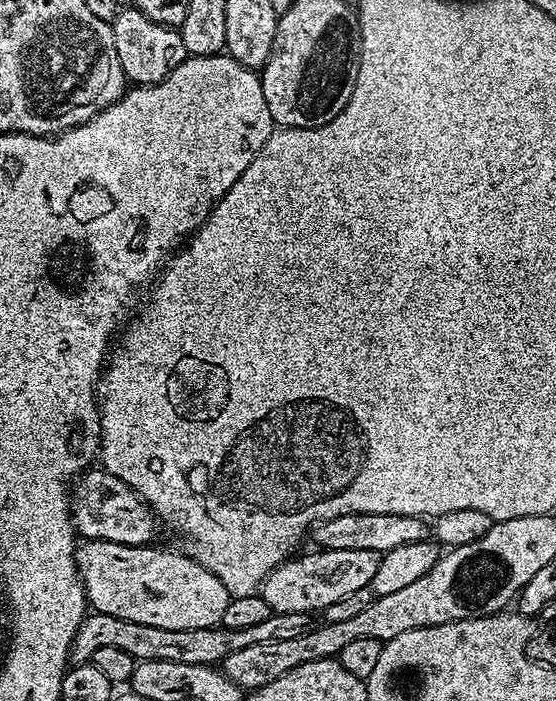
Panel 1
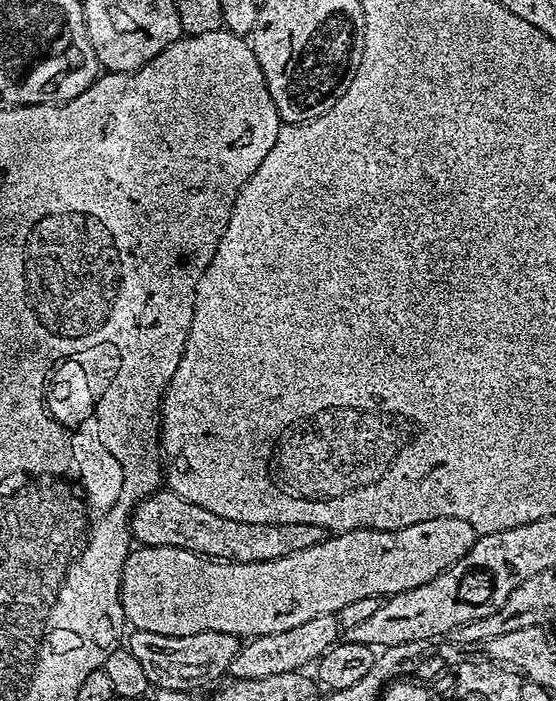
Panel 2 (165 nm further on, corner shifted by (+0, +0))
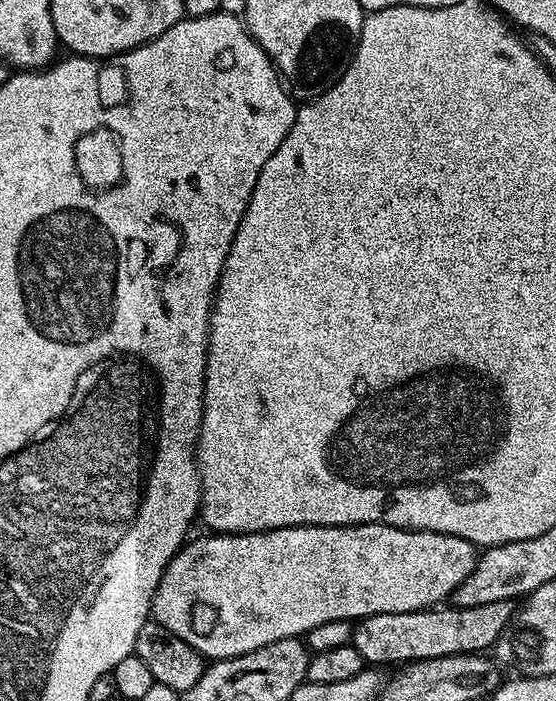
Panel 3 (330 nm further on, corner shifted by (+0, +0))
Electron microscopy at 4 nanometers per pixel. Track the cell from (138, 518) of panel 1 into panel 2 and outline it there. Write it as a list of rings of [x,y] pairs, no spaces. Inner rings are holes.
[[[171,490],[154,492],[140,501],[132,510],[130,531],[133,541],[145,548],[174,546],[178,550],[190,550],[199,556],[234,564],[286,558],[286,554],[310,550],[310,546],[318,546],[326,538],[326,528],[322,524],[238,522],[234,518],[222,518],[222,514],[214,514],[214,510],[205,510]]]

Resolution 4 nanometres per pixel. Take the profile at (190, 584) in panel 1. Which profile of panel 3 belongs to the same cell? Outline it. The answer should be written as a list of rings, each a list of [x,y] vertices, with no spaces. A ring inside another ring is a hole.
[[[309,524],[307,528],[275,528],[269,532],[225,532],[223,534],[207,534],[189,539],[184,547],[176,553],[176,557],[168,563],[164,577],[158,582],[156,593],[152,599],[151,615],[154,620],[165,627],[172,635],[188,643],[203,658],[215,662],[234,658],[242,654],[250,654],[250,650],[258,650],[262,646],[270,646],[270,642],[278,642],[291,636],[300,638],[314,626],[322,626],[322,622],[335,620],[351,620],[353,622],[374,614],[398,614],[413,612],[423,608],[431,608],[447,601],[453,590],[462,586],[466,578],[474,570],[478,555],[477,545],[466,542],[450,534],[437,532],[414,532],[410,528],[395,528],[385,524],[350,524],[347,528],[319,528]]]

